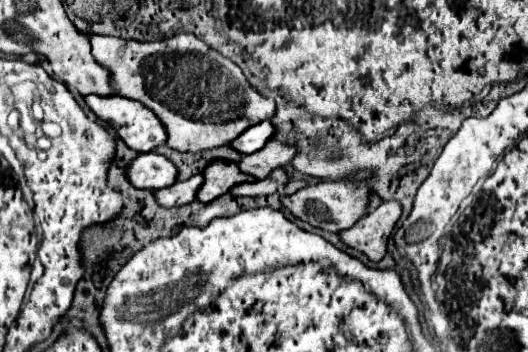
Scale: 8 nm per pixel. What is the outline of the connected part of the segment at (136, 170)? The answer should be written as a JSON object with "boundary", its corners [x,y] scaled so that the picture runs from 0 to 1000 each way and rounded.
{"boundary":[[[284,429],[284,435],[261,435],[242,469],[239,469],[239,509],[261,531],[261,537],[307,537],[333,514],[333,474],[307,440]]]}

